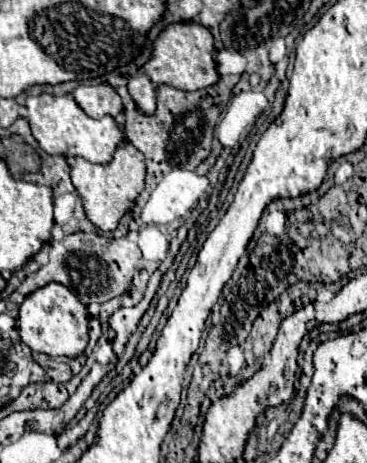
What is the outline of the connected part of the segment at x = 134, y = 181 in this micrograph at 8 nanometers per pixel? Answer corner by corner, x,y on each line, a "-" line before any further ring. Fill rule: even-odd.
121,143
109,165
95,165
77,157
71,167
71,179
83,201
87,219
99,231
109,233
115,231
121,217
133,209
135,199
145,187
145,157
131,143

